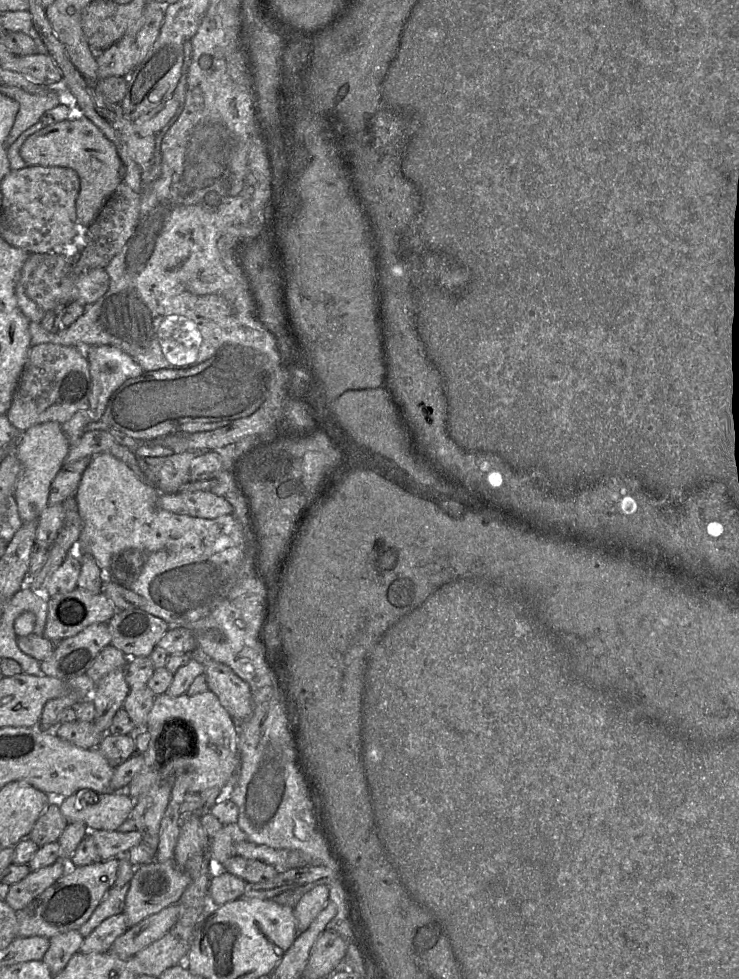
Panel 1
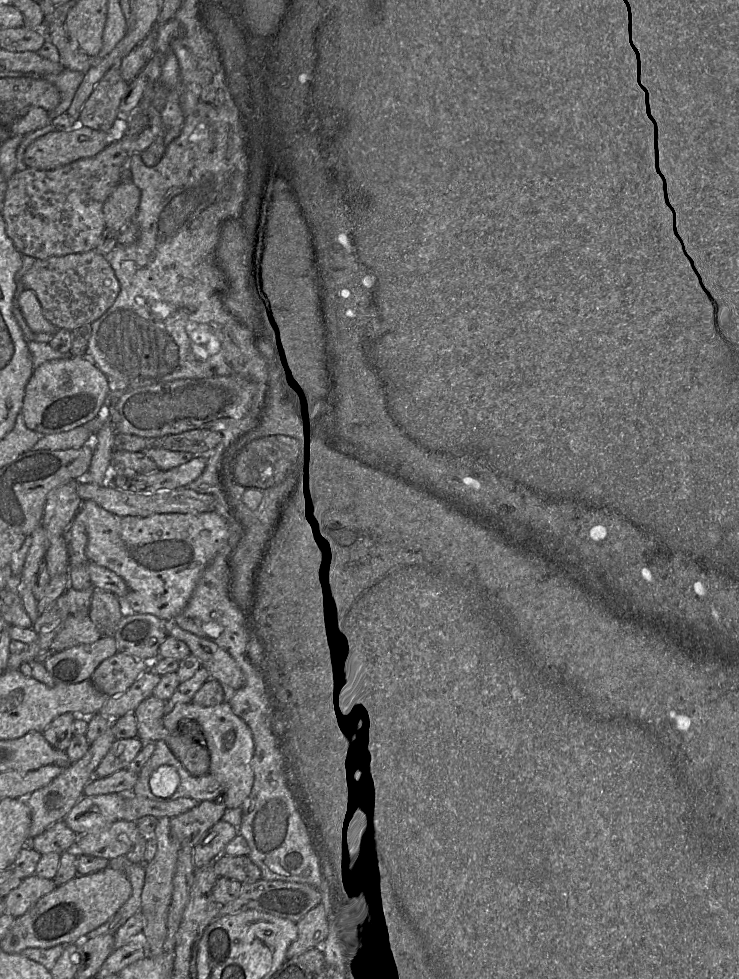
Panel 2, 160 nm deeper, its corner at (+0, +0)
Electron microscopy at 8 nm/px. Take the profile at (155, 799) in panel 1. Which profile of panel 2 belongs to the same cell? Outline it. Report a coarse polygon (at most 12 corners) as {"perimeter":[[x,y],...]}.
{"perimeter":[[158,819],[144,864],[141,911],[150,954],[167,951],[178,853],[171,819]]}

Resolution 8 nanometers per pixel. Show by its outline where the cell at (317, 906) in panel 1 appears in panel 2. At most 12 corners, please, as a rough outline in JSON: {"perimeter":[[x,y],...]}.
{"perimeter":[[322,903],[297,924],[287,958],[322,947],[329,923]]}

